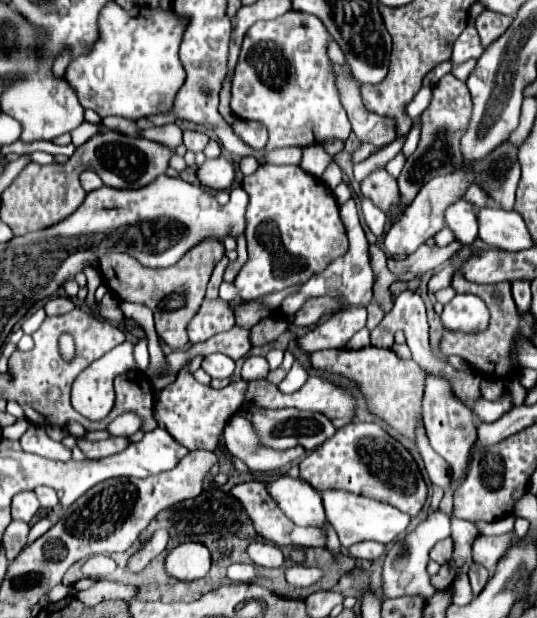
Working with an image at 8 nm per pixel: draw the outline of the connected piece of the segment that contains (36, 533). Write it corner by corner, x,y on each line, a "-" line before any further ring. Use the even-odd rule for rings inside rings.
40,519
38,523
34,523
34,525
30,527
30,533
28,533
28,543
36,541
36,539
38,539
40,535
44,535
48,529
50,529
50,521
48,521
48,519

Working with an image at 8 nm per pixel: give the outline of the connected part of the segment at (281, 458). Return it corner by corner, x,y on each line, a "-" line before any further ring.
234,415
226,424
223,441
230,453
240,457
252,471
275,471
286,467
288,475
299,478
298,465
306,455
305,449
297,445
294,449
280,451
262,446
250,421
240,415

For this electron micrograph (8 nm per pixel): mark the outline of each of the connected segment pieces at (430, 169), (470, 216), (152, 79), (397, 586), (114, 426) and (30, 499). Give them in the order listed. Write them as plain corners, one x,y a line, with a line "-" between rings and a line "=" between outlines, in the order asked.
452,73
444,75
436,85
434,85
434,95
430,107
420,115
422,119
422,133
420,133
420,143
414,155
406,161
400,177
398,177
398,187
402,195
402,203
408,205
414,195
420,191
422,183
428,183
434,175
446,175
456,171
462,165
462,153
460,153
460,139
466,133
466,127
472,117
472,99
470,91
464,81
456,79
=
456,201
444,211
444,223
458,241
470,245
478,237
478,223
474,205
468,201
=
108,1
98,15
98,43
94,43
94,47
90,47
84,55
74,57
66,69
66,79
74,85
82,107
96,111
100,117
118,115
132,121
140,117
170,113
174,107
174,97
186,79
184,67
178,59
178,47
188,27
186,23
188,19
174,15
174,11
152,9
144,5
136,5
130,11
124,11
116,1
=
434,509
414,531
406,533
404,537
396,539
394,543
386,545
384,555
384,567
382,567
382,593
386,599
402,597
402,595
422,595
424,599
430,599
434,595
434,587
430,583
426,565
428,565
428,553
430,549
450,537
450,517
442,509
=
124,413
124,415
116,417
106,427
106,431
112,435
134,435
140,427
142,427
142,419
136,413
=
20,491
12,499
12,519
22,519
30,523
30,519
36,515
40,503
36,499
34,491

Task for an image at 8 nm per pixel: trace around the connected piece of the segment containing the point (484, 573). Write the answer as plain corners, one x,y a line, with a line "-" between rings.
472,563
468,577
470,577
470,583
472,583
472,591
474,591
474,595
478,595
478,593
484,589
484,585
488,583
490,573
488,573
488,569
486,569
484,565
480,565
480,563

